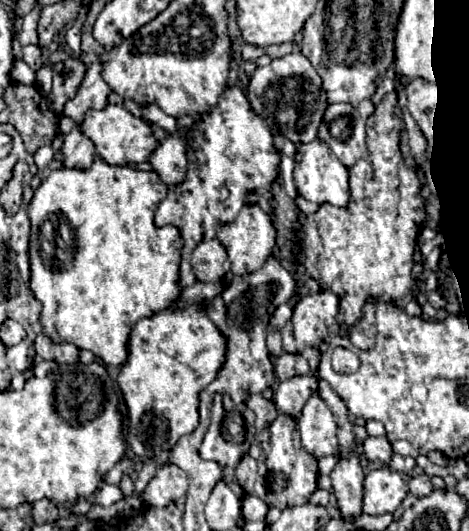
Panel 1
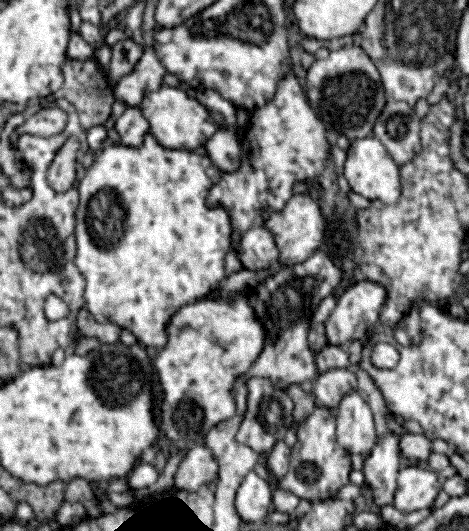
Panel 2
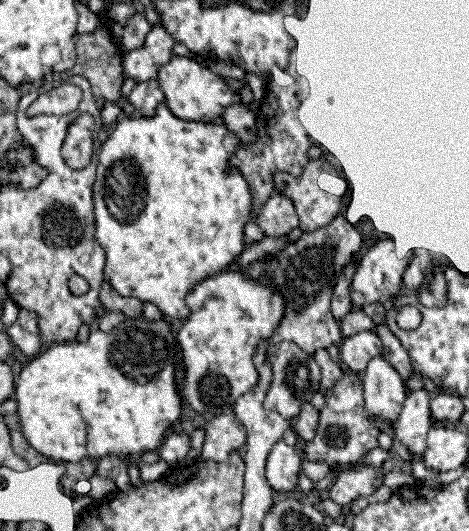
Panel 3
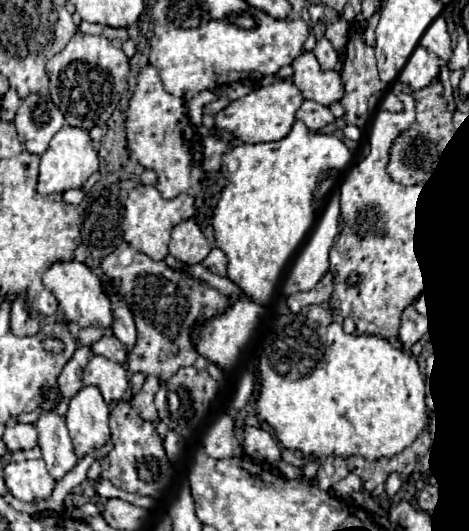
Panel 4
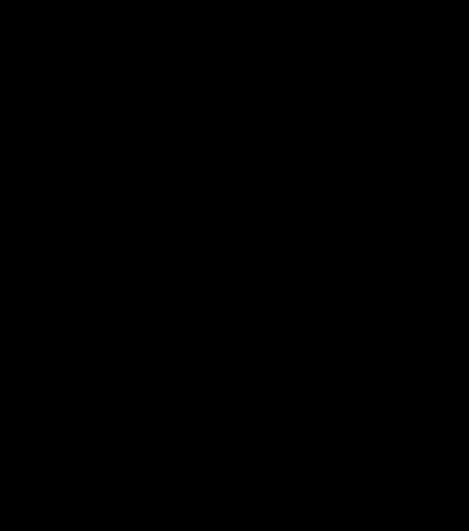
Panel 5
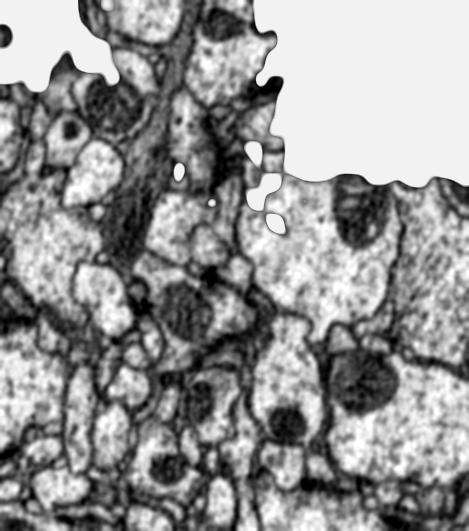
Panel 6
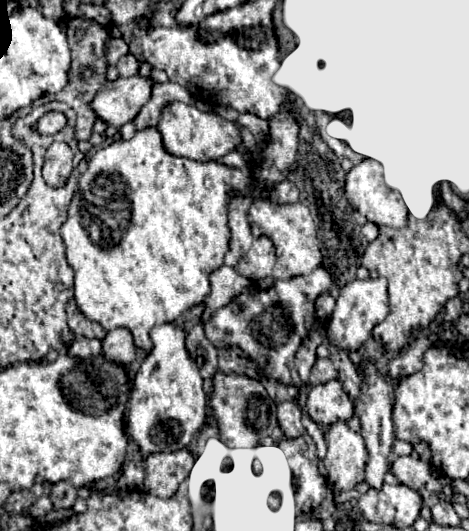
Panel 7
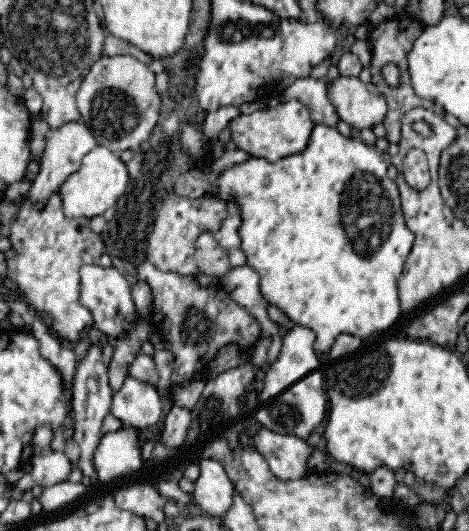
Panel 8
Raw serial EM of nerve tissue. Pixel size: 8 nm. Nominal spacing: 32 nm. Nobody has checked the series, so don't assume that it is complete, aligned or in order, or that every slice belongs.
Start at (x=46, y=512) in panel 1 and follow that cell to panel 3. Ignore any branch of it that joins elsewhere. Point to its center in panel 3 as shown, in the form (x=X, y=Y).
(x=111, y=468)

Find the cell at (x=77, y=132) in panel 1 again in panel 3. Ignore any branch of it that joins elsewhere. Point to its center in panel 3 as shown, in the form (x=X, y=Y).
(x=147, y=95)

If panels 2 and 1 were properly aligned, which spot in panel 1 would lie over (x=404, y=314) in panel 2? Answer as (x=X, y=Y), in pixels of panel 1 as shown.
(x=361, y=317)

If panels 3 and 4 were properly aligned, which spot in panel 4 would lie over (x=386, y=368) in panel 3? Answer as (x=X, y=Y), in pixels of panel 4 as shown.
(x=82, y=396)

